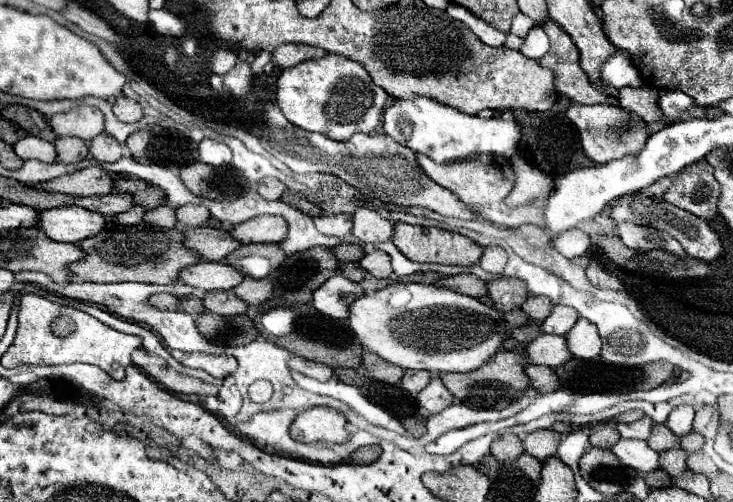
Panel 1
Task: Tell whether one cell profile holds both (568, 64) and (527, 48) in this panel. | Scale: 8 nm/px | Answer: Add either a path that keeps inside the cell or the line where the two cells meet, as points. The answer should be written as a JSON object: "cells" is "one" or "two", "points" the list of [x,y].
{"cells":"two","points":[[538,60],[544,57],[544,55],[546,55],[546,53],[548,53],[548,51],[550,50],[550,42],[542,26]]}

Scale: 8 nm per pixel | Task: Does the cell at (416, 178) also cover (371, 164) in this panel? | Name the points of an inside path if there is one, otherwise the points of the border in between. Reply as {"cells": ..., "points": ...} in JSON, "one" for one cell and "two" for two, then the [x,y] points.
{"cells":"one","points":[[396,161]]}

